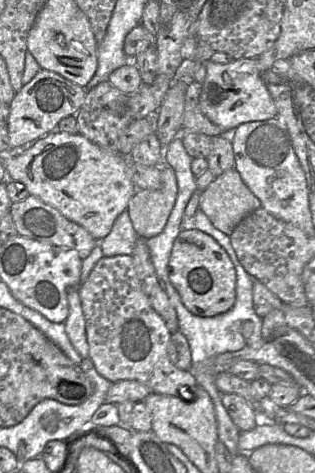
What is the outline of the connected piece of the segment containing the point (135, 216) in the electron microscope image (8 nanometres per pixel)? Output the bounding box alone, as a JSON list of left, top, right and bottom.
[127,164,178,240]

